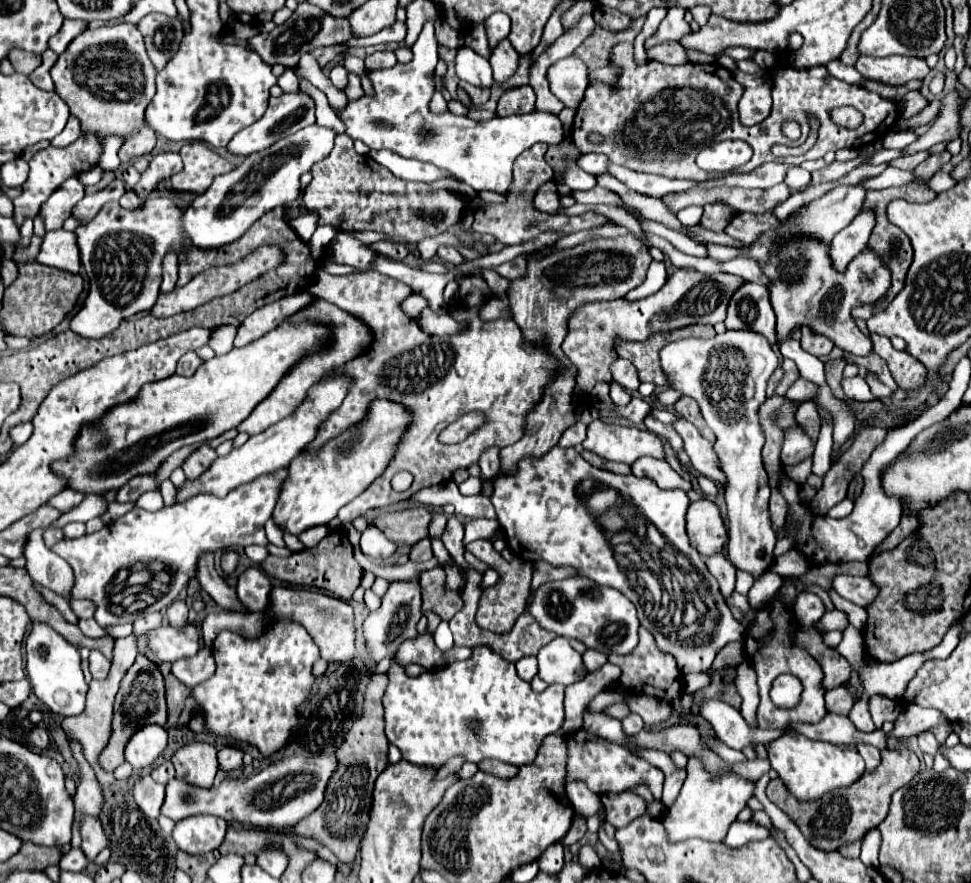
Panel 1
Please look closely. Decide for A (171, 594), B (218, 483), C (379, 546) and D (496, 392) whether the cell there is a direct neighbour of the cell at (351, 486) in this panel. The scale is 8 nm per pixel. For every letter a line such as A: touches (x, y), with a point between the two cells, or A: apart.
A: touches (278, 492)
B: touches (293, 458)
C: apart
D: touches (360, 423)

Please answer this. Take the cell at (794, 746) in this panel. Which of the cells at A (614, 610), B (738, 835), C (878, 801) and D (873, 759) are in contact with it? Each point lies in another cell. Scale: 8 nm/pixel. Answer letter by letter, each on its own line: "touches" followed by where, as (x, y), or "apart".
A: apart
B: apart
C: touches (822, 795)
D: touches (861, 757)

